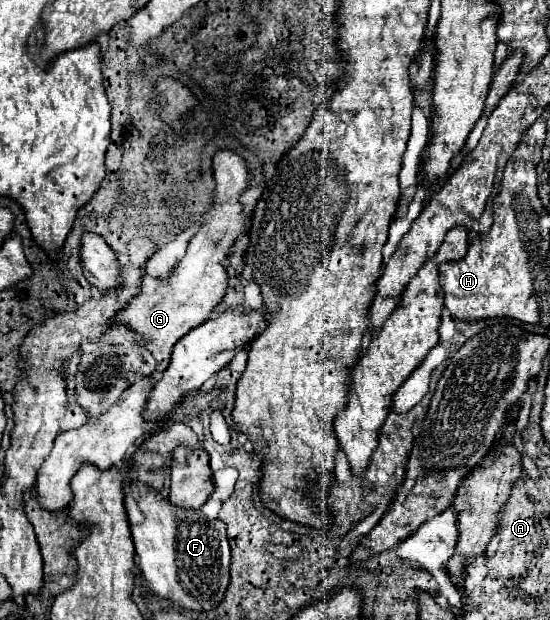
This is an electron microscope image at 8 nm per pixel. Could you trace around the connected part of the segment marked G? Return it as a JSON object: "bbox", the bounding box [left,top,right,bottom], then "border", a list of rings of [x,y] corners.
{"bbox":[111,151,251,373],"border":[[[219,151],[213,159],[213,169],[217,183],[215,205],[203,215],[205,221],[199,225],[197,235],[191,239],[187,255],[179,261],[175,273],[167,281],[157,281],[145,275],[139,295],[133,297],[131,303],[123,311],[119,311],[111,323],[111,327],[125,325],[141,337],[139,341],[157,359],[155,373],[167,369],[173,345],[181,337],[185,337],[193,327],[205,323],[207,315],[223,299],[227,291],[227,271],[221,261],[227,259],[235,239],[247,233],[247,219],[243,217],[243,205],[239,203],[239,197],[251,179],[245,161],[233,151]]]}

